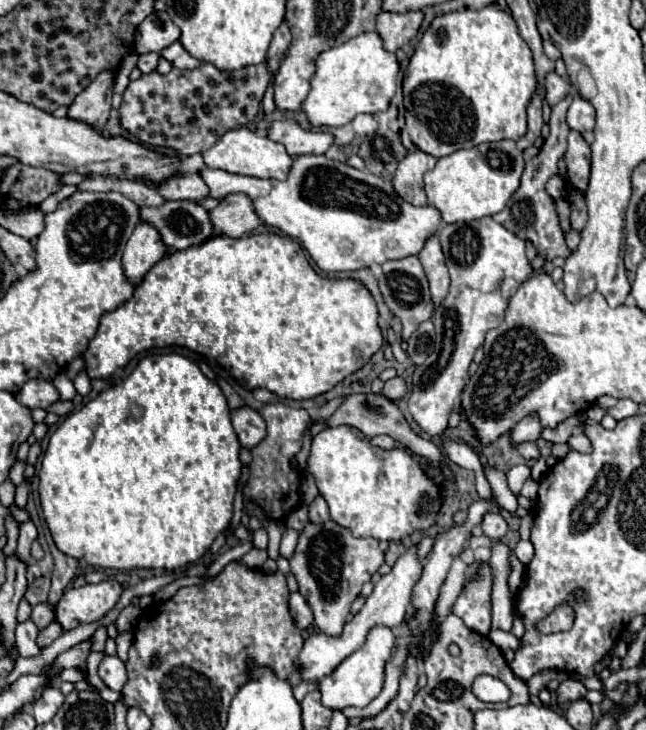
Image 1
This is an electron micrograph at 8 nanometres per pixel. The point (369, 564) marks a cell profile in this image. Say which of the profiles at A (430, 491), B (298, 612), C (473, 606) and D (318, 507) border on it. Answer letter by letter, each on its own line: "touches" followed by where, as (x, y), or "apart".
A: touches (353, 534)
B: touches (308, 605)
C: apart
D: touches (318, 524)

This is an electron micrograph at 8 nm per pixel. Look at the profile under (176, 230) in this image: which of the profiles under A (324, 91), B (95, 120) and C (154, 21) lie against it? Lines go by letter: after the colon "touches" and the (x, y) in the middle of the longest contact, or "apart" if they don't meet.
A: apart
B: apart
C: apart

